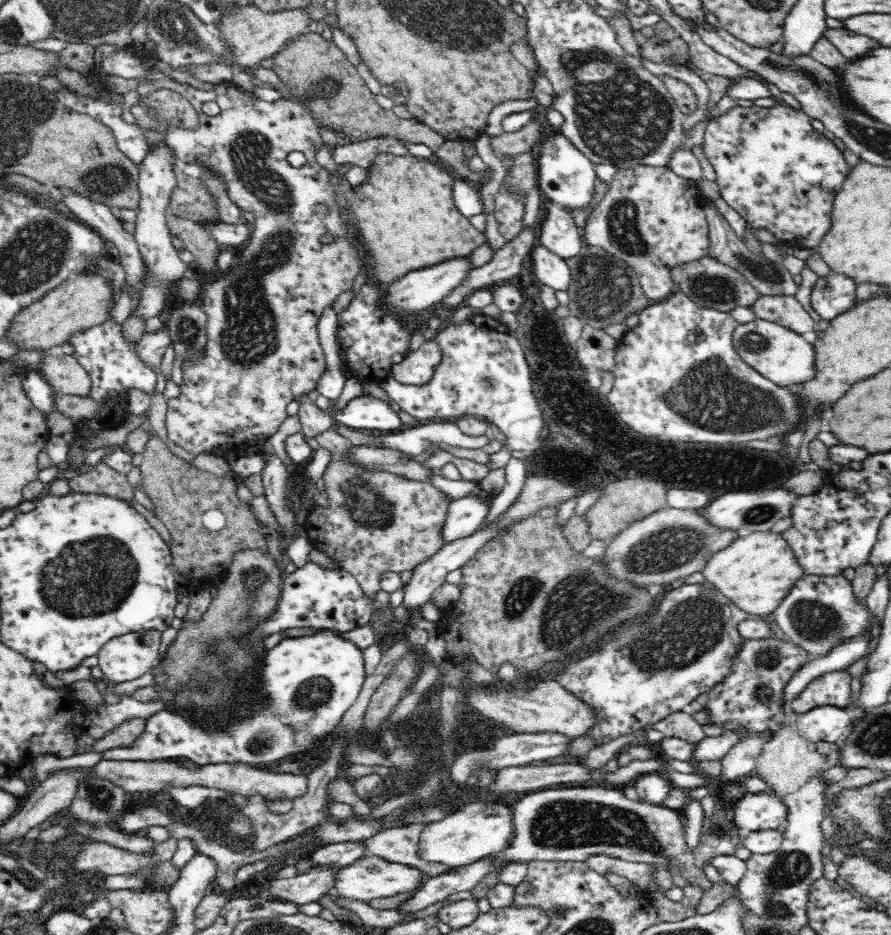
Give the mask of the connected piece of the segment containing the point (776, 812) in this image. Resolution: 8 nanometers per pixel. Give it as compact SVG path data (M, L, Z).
M746 793L733 804L734 825L742 838L749 832L776 830L779 824L786 823L786 805L780 796L765 793Z

